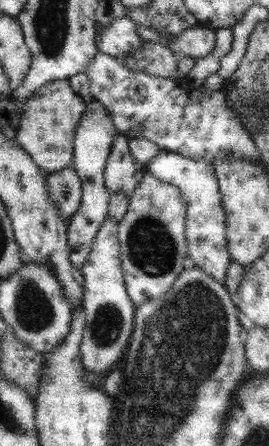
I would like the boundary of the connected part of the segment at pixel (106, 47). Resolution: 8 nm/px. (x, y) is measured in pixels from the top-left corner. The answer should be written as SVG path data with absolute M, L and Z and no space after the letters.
M126 16L115 19L111 25L96 33L97 50L105 54L123 58L135 49L141 49L143 38L139 38L133 20Z

